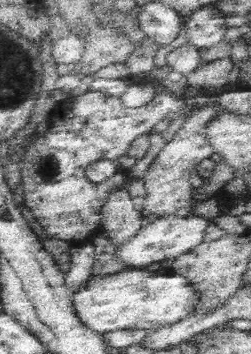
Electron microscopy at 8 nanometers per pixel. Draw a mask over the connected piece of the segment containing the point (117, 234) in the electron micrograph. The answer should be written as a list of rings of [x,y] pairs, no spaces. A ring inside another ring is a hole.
[[[127,182],[121,189],[113,189],[100,209],[101,225],[115,247],[124,244],[144,224],[136,200],[131,197]]]

